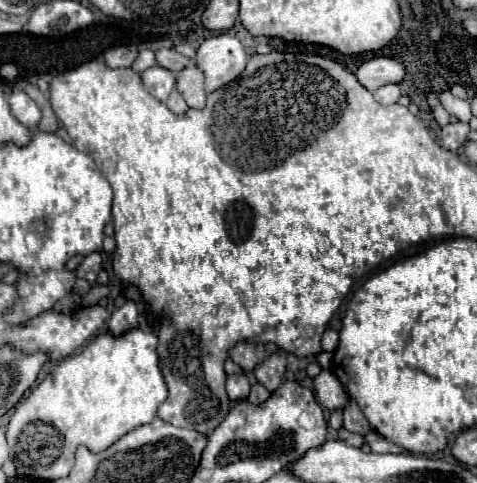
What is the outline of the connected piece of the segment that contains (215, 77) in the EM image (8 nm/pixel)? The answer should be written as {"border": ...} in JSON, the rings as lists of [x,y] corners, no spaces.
{"border":[[[225,33],[205,39],[197,49],[195,63],[205,75],[207,93],[213,93],[243,73],[247,53],[237,37]]]}

